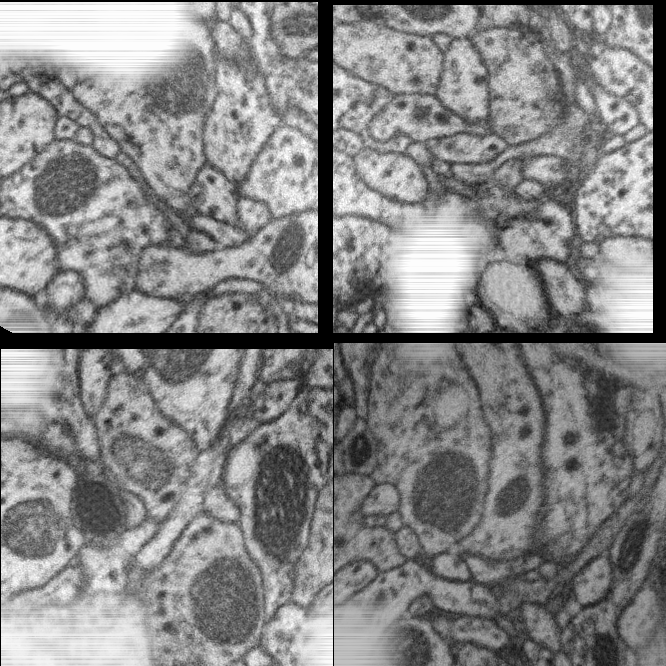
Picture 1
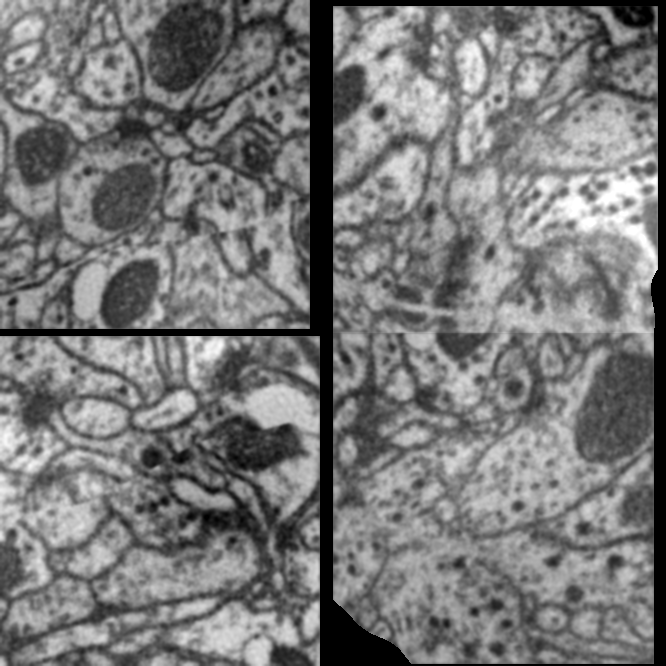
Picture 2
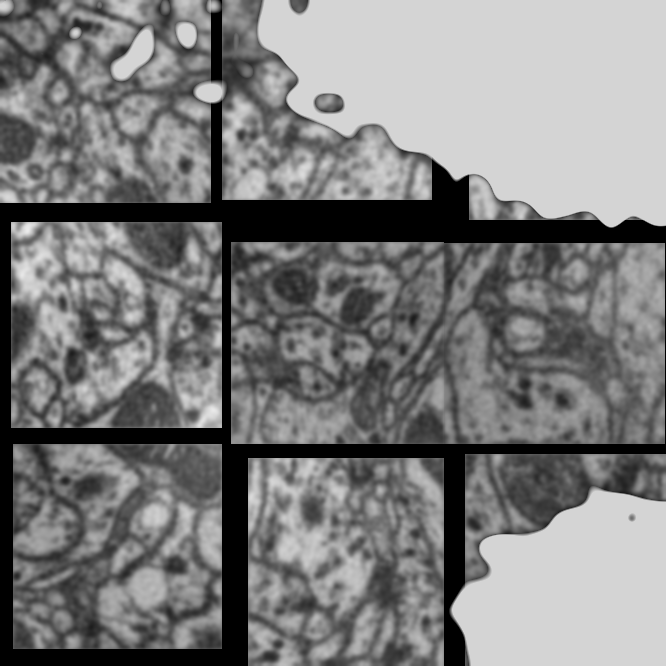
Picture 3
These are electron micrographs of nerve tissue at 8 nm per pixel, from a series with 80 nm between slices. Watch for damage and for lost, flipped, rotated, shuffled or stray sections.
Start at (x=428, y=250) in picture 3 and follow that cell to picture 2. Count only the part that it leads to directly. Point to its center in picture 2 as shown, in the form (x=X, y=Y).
(x=100, y=554)

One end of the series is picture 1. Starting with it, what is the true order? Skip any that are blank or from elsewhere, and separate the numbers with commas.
1, 2, 3

